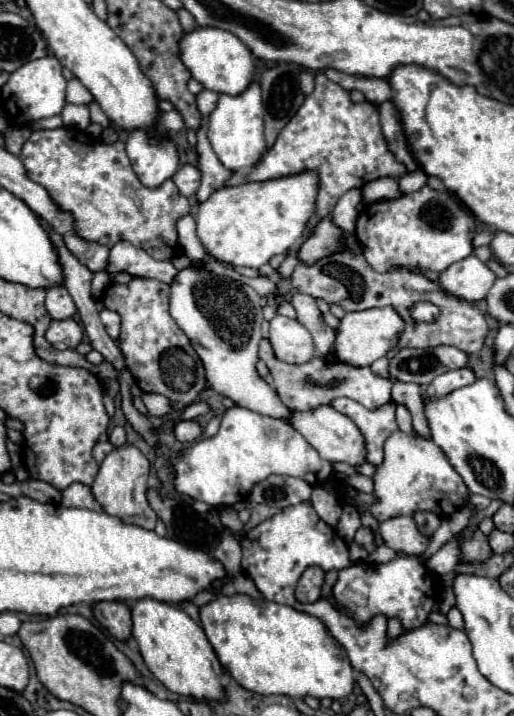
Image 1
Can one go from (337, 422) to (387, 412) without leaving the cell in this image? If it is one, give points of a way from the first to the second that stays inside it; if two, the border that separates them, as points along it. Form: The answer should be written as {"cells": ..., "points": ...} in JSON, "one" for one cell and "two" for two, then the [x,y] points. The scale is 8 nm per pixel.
{"cells":"two","points":[[329,404],[335,411],[343,413],[343,415],[352,419],[365,436],[366,462]]}

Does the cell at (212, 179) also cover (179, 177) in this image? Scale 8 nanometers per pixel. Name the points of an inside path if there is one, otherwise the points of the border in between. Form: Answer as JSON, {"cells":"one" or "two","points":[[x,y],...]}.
{"cells":"two","points":[[194,198],[197,194],[197,191],[199,190],[202,179],[202,173],[198,166]]}

